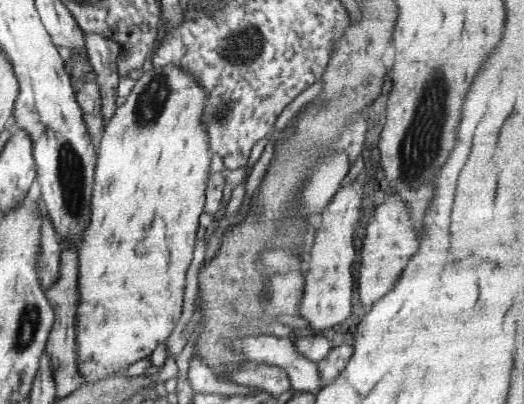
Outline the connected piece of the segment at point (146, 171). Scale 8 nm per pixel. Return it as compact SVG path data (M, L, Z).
M178 65L153 67L149 75L143 75L136 81L131 93L122 107L105 126L102 139L98 145L98 157L95 167L94 187L90 200L90 222L82 232L82 244L78 245L80 304L78 304L78 373L84 377L84 383L94 383L108 375L123 373L129 365L150 356L151 353L164 343L178 325L184 305L184 285L186 285L186 271L192 261L194 245L196 245L196 231L198 231L198 217L204 211L207 181L210 177L209 167L212 156L208 133L203 127L201 116L206 103L206 89L194 81L194 77L182 71Z

